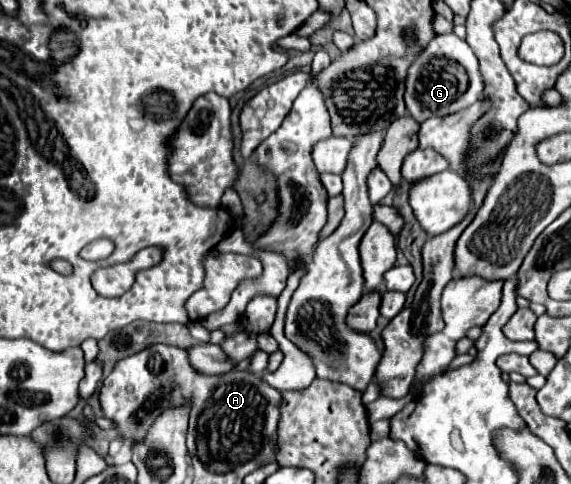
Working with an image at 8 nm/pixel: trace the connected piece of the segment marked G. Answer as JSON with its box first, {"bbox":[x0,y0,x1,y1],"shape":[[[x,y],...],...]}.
{"bbox":[405,34,483,124],"shape":[[[441,34],[435,38],[419,62],[415,62],[407,76],[405,102],[409,114],[421,124],[433,116],[447,116],[459,112],[483,96],[483,76],[471,46],[455,34]]]}

